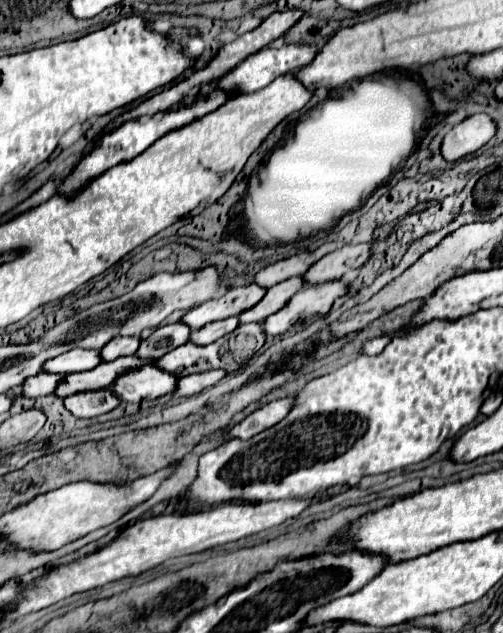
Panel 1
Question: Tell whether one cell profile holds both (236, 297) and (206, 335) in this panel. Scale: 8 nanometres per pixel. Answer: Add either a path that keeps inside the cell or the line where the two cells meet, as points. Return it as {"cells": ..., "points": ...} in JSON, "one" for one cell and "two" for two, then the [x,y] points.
{"cells":"two","points":[[190,331],[203,328],[203,326],[206,326],[211,322],[218,322],[219,320],[226,320],[230,317],[237,317]]}

